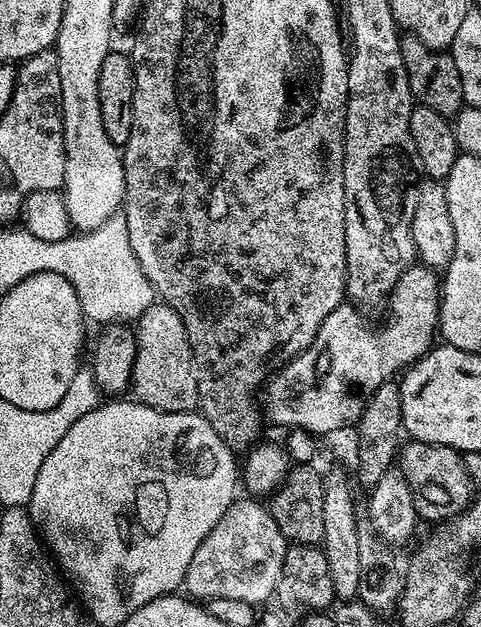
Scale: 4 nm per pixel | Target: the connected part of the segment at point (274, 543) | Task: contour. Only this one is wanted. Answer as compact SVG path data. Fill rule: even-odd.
M237 498L218 518L218 526L202 538L202 546L194 550L186 578L182 585L189 597L200 602L214 598L238 598L238 602L250 602L260 606L263 600L272 600L282 574L282 562L286 558L289 541L284 539L278 522L271 511L259 504L256 498Z

